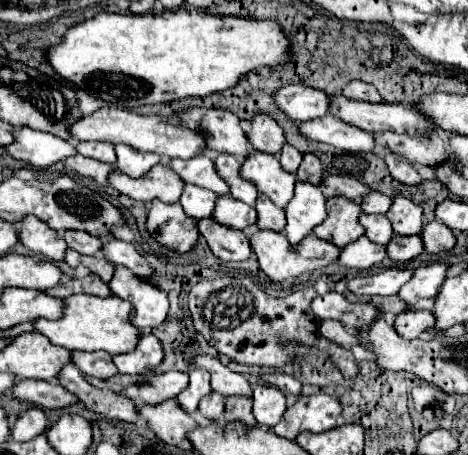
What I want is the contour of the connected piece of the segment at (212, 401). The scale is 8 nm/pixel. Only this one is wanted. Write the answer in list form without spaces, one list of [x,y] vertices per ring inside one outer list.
[[[212,392],[212,396],[208,396],[208,398],[204,398],[204,400],[200,402],[198,412],[200,412],[202,416],[210,418],[210,420],[220,420],[222,414],[224,414],[224,408],[226,408],[226,406],[224,406],[224,396]]]

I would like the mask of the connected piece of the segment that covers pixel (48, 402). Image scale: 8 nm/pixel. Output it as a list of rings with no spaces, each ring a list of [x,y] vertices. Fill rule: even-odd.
[[[18,380],[12,394],[38,408],[66,408],[78,402],[78,396],[62,388],[62,384],[50,384],[44,380]]]

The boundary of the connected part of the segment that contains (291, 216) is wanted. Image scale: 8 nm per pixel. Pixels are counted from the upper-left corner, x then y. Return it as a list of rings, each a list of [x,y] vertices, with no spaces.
[[[298,180],[294,186],[294,196],[288,202],[286,210],[286,228],[284,234],[290,240],[290,244],[298,244],[304,236],[312,232],[312,228],[326,218],[326,198],[322,196],[320,188]]]

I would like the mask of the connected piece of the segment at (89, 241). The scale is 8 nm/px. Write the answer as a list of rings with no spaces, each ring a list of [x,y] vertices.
[[[66,230],[64,232],[64,240],[68,242],[68,246],[80,254],[86,254],[86,256],[96,256],[100,250],[102,250],[102,240],[96,238],[96,236],[90,236],[82,230]]]

